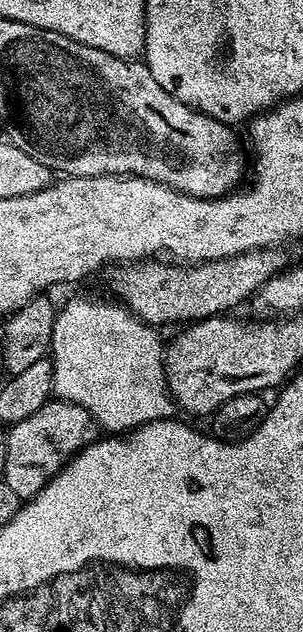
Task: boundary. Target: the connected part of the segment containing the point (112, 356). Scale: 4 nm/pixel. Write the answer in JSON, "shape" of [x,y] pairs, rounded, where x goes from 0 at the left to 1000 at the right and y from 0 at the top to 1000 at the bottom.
{"shape":[[[261,470],[185,494],[162,554],[168,612],[191,633],[261,642],[314,666],[317,674],[340,677],[343,672],[370,687],[406,688],[498,666],[561,661],[571,636],[535,608],[512,609],[518,585],[531,578],[531,540],[525,546],[525,533],[512,528],[521,525],[436,502],[403,483],[353,476],[297,476],[287,470]]]}

